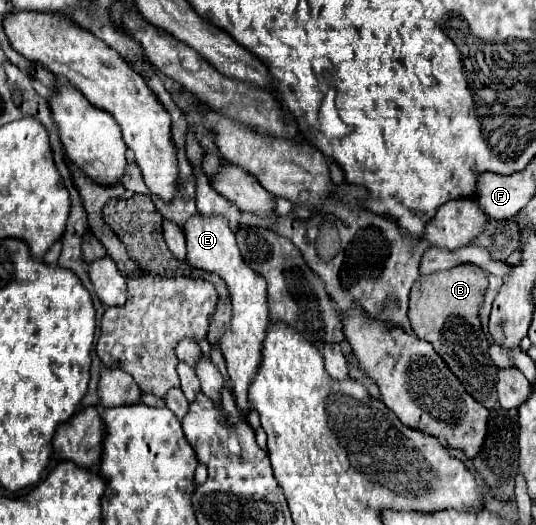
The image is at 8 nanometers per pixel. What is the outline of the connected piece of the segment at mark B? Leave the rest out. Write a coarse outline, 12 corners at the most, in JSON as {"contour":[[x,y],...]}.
{"contour":[[485,270],[419,276],[415,336],[465,390],[497,404],[497,366],[479,322]]}

